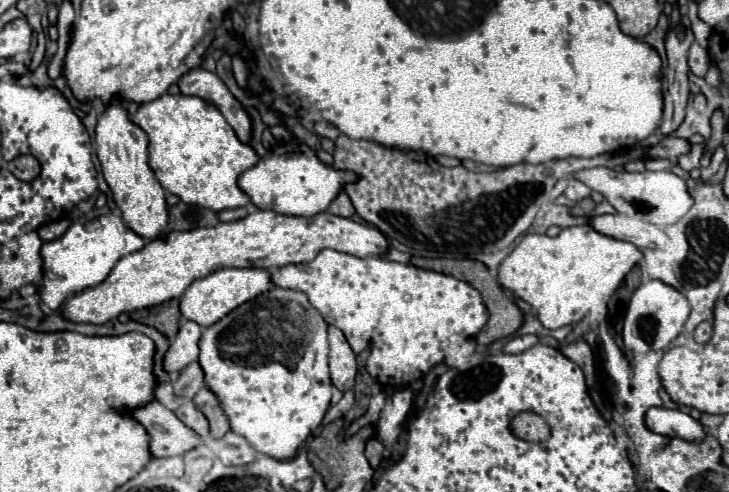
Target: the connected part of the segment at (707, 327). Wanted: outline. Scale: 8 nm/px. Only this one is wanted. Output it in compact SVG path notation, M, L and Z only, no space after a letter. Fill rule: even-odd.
M702 322L702 324L696 326L696 330L694 330L694 340L696 340L698 344L706 344L706 342L710 340L710 336L712 336L712 324L710 324L710 322Z

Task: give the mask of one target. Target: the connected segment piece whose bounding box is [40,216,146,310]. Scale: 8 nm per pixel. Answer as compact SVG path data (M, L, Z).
M112 216L112 220L100 220L100 228L90 230L84 224L72 224L60 238L52 242L44 242L42 260L44 260L44 284L40 288L42 304L50 310L60 310L64 300L72 296L72 292L80 292L84 288L92 288L108 276L112 264L120 260L120 256L138 252L144 246L144 238L130 230L120 218Z

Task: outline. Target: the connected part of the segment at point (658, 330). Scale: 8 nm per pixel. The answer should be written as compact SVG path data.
M660 280L644 282L632 294L632 300L628 304L628 312L626 312L626 318L624 318L626 334L622 334L622 336L628 338L628 342L634 346L636 354L640 350L642 352L662 350L682 332L688 316L690 316L690 302L682 292L678 292L674 286L664 284Z

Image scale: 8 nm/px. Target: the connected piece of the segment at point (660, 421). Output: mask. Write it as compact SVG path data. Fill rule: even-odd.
M650 408L646 412L646 426L662 436L676 436L690 442L700 442L706 436L704 426L682 410L670 408Z

